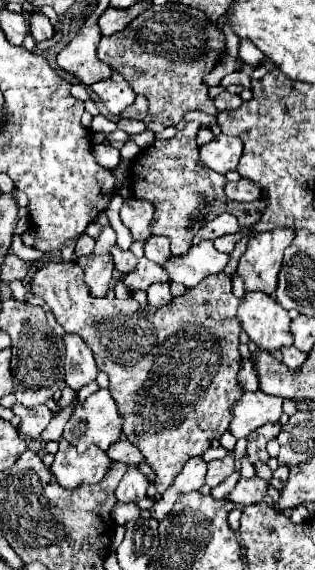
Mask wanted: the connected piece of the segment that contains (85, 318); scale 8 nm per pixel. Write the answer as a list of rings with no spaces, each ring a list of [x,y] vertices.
[[[78,263],[44,265],[34,275],[30,289],[46,301],[56,321],[68,333],[82,337],[82,341],[92,349],[98,369],[108,373],[108,391],[124,421],[122,435],[142,451],[146,463],[156,471],[158,493],[164,493],[174,483],[186,461],[200,457],[210,447],[212,439],[228,429],[232,401],[242,395],[242,387],[236,379],[242,363],[238,353],[238,335],[242,327],[236,317],[240,301],[232,295],[232,277],[226,273],[208,275],[194,289],[188,289],[184,295],[162,307],[138,305],[134,299],[94,299],[84,283]]]

